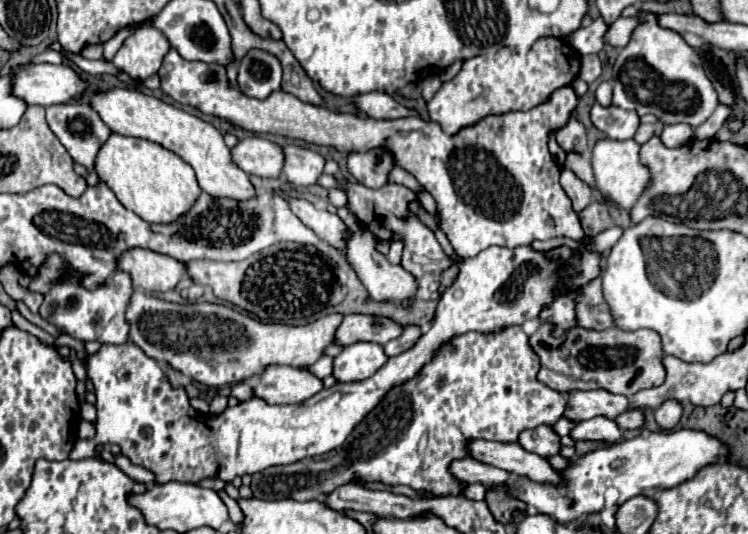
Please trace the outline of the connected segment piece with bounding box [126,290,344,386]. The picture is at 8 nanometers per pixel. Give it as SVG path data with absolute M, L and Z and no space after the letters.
M142 290L132 294L130 306L126 310L126 318L130 322L130 338L136 346L140 346L150 358L154 358L158 364L172 366L174 370L180 370L184 376L202 382L206 386L224 386L224 384L238 384L242 380L248 380L250 376L256 376L258 372L264 372L264 368L272 364L288 364L288 366L312 366L316 360L324 356L324 350L334 344L334 332L338 330L338 324L342 324L344 314L328 314L316 322L304 324L304 326L290 326L290 324L272 324L272 322L260 322L246 312L238 312L230 306L222 304L210 304L210 302L184 302L174 304L166 302L154 296L144 294Z

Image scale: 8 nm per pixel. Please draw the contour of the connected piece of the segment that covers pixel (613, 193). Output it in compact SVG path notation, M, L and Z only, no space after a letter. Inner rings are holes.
M600 140L592 150L592 168L596 186L604 198L618 204L618 208L630 210L638 202L638 196L650 186L650 170L640 162L640 144L636 140Z

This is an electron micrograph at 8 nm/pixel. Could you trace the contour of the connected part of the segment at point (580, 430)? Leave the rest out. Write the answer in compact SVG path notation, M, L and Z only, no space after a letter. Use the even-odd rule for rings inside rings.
M594 416L590 420L580 422L570 432L570 436L574 440L602 440L602 442L608 442L608 444L616 444L618 440L622 440L624 430L618 428L614 420L608 420L604 416Z

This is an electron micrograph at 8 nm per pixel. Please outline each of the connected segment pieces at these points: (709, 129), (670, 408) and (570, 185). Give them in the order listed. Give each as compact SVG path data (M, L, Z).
M718 106L716 108L716 112L702 124L702 126L698 126L698 128L694 128L694 136L698 138L698 140L710 140L710 138L714 138L716 136L716 132L720 130L720 126L724 124L724 120L728 118L728 112L731 112L732 108L728 108L728 106Z
M666 400L666 404L662 404L662 408L656 408L654 416L662 428L670 430L682 418L682 404L674 404L674 400Z
M566 168L562 170L560 184L562 184L564 192L570 196L572 208L576 212L582 212L582 208L586 208L592 202L592 190L580 178L576 178L576 174L572 170L566 170Z

